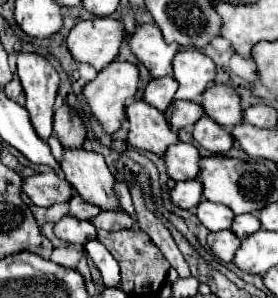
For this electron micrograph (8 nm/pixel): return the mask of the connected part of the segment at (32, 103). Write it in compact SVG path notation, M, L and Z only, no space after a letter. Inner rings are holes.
M34 52L18 54L18 78L26 92L26 110L30 112L32 126L42 140L52 134L54 98L58 92L58 72L48 58Z

